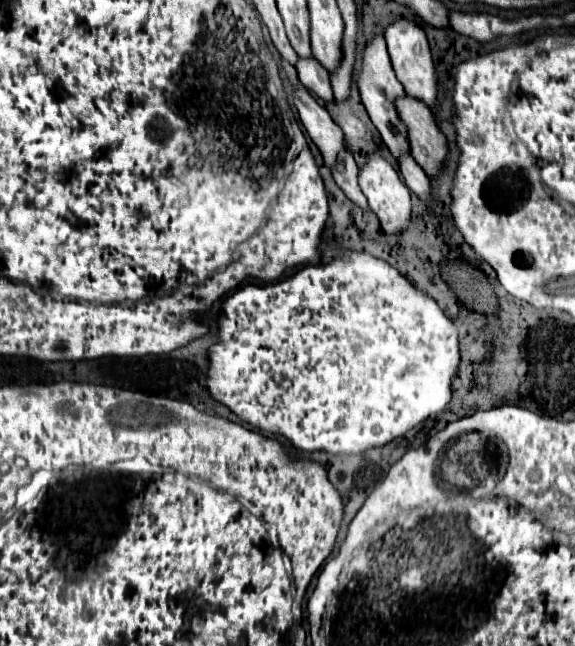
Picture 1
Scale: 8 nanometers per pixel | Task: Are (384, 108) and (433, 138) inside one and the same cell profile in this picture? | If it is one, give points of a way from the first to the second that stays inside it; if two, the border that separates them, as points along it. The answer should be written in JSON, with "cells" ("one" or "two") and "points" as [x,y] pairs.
{"cells":"two","points":[[405,93],[403,96],[396,98],[395,107],[398,116],[400,117],[400,120],[402,120],[402,122],[406,125],[410,152]]}

